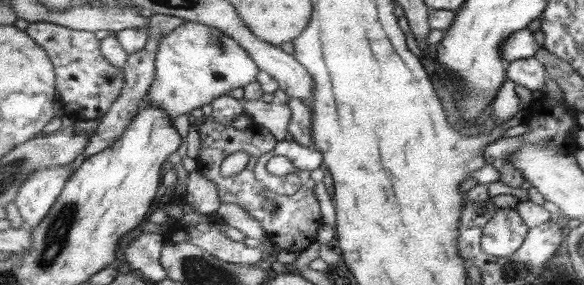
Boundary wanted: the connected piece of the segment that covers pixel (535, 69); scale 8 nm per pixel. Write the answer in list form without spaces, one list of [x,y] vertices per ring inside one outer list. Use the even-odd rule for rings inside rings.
[[[536,57],[509,62],[507,70],[508,78],[511,81],[515,81],[519,86],[523,86],[530,91],[542,92],[542,89],[545,89],[547,79],[549,79],[548,69]]]

